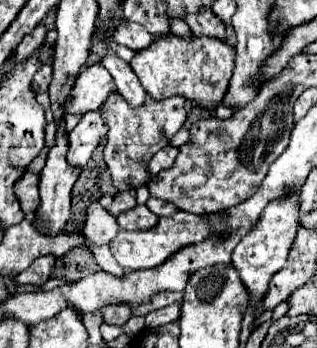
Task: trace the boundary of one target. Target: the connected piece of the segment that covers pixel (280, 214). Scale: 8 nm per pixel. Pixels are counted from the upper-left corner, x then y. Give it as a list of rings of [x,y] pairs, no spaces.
[[[292,193],[282,201],[272,201],[262,211],[262,217],[254,225],[254,229],[246,237],[242,237],[242,241],[236,245],[236,249],[232,253],[232,265],[236,267],[242,283],[248,289],[250,303],[256,311],[256,317],[260,317],[264,313],[262,297],[266,295],[270,277],[274,277],[274,273],[284,267],[298,227],[300,227],[300,221],[298,221],[298,193]]]

